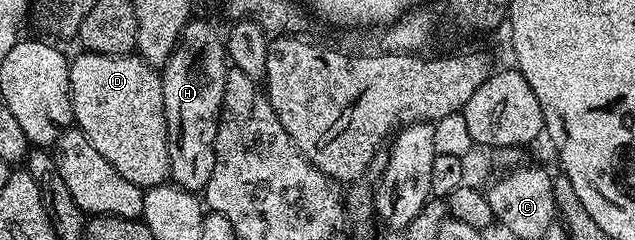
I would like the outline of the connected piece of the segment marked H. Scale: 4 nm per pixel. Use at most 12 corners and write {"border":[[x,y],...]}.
{"border":[[191,20],[161,67],[169,181],[205,191],[223,39]]}

